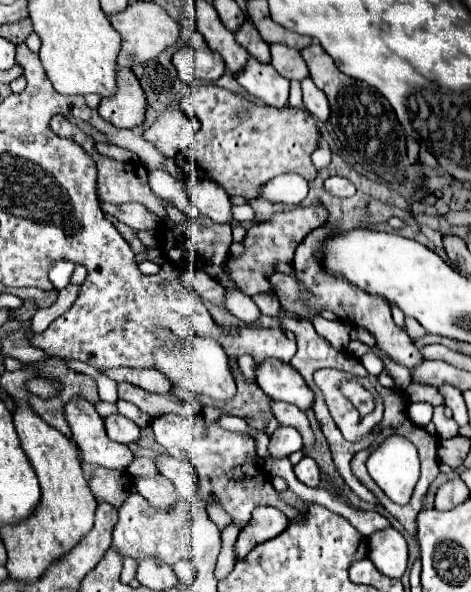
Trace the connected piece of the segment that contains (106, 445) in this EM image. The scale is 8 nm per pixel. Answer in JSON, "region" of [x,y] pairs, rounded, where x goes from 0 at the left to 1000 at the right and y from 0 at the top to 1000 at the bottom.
{"region":[[[174,674],[149,677],[149,684],[140,688],[140,711],[153,725],[153,742],[170,755],[170,765],[174,765],[174,775],[183,785],[225,789],[225,792],[268,792],[276,785],[276,779],[285,775],[280,762],[268,752],[246,752],[242,745],[229,742],[229,735],[221,728],[221,708],[204,698],[195,681],[174,677]]]}

